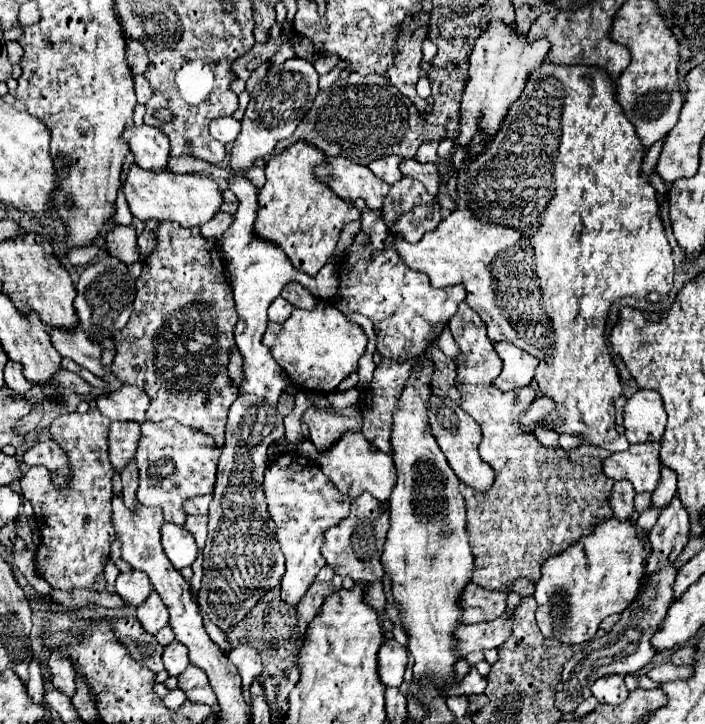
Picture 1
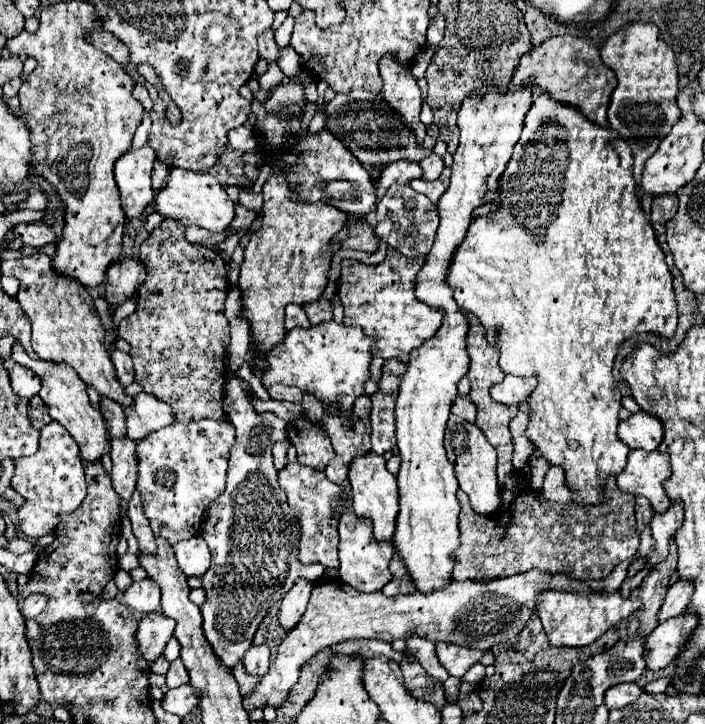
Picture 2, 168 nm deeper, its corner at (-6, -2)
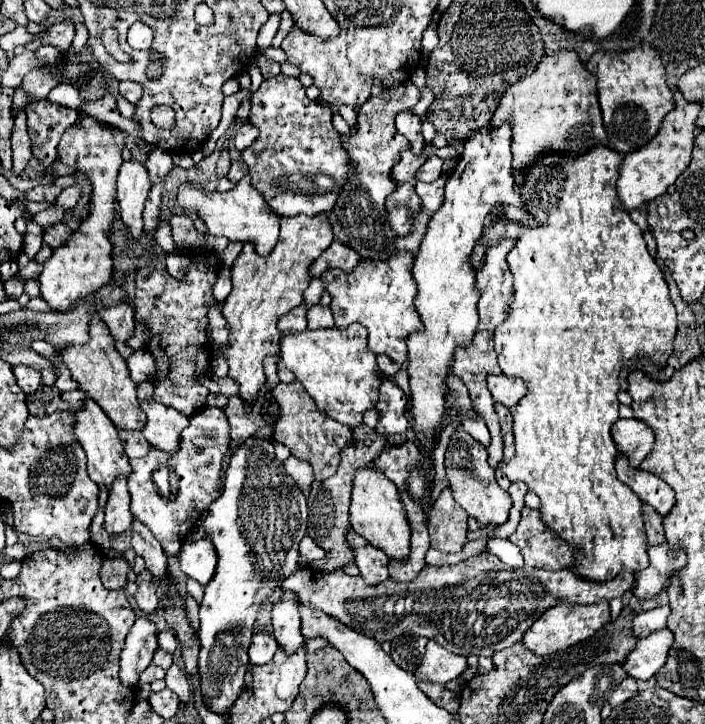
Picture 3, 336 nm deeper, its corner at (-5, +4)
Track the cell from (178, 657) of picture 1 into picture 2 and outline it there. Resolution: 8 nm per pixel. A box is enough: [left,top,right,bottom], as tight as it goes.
[166,660,188,688]

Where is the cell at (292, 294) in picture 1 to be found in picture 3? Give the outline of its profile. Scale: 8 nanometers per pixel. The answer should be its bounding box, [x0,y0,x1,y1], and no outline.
[307,304,333,330]

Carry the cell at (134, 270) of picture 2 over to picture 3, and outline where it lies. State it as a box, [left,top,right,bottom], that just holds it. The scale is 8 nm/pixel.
[97,298,135,342]

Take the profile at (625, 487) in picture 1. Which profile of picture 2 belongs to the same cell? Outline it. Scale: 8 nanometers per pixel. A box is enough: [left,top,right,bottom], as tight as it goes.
[636,498,654,532]

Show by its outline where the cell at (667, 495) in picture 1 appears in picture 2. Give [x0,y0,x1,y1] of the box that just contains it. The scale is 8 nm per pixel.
[642,502,684,568]

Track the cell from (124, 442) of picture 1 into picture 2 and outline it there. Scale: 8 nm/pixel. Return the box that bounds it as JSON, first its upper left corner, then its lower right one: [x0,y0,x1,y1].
[112,438,136,516]

